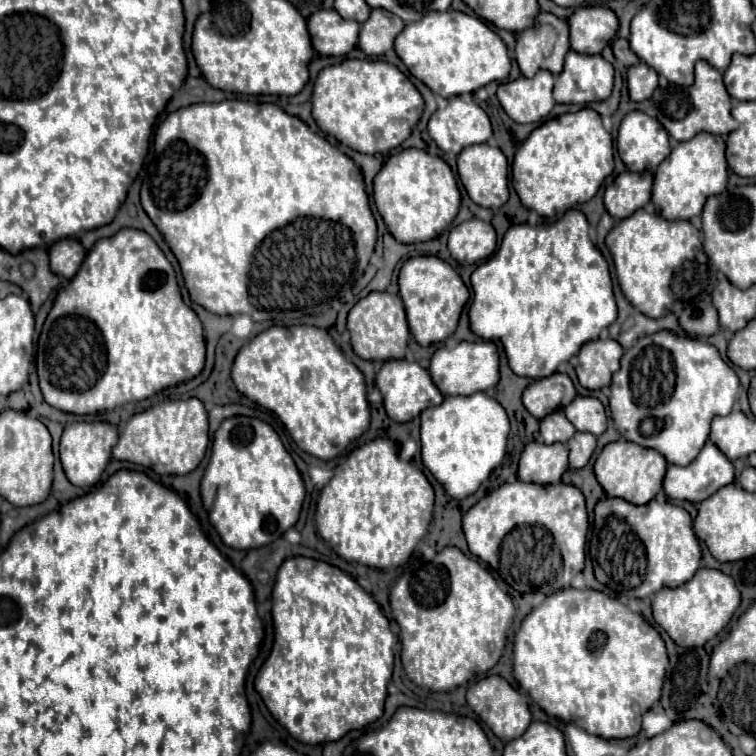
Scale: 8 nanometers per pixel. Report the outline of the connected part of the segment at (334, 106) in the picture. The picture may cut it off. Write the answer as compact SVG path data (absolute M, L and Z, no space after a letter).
M345 59L339 65L325 67L319 73L319 79L313 87L313 119L319 129L337 141L349 145L359 153L385 153L397 145L401 145L417 125L423 115L423 97L417 87L409 81L405 73L401 73L395 65L385 61L367 61L367 59Z

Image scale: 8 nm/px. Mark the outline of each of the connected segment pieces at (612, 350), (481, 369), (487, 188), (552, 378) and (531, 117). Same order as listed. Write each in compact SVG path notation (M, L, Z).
M611 337L587 341L577 355L579 365L575 365L579 383L587 389L601 389L603 385L609 385L611 375L619 369L621 355L621 345Z
M461 341L453 349L441 347L433 353L429 373L433 377L433 383L441 389L443 395L463 395L469 397L469 393L477 391L489 391L499 383L499 353L497 345L493 341Z
M481 143L481 145L471 145L471 147L463 149L457 157L457 169L459 169L461 183L465 185L469 197L477 205L499 207L499 205L507 203L507 199L509 199L509 181L507 181L509 163L499 147L493 147L489 143Z
M553 373L543 379L535 379L523 393L523 405L527 411L543 419L555 409L565 407L569 401L573 401L577 395L573 381L567 373Z
M541 69L535 77L517 77L515 81L501 83L497 97L507 115L517 123L533 123L547 117L555 105L553 101L555 77Z

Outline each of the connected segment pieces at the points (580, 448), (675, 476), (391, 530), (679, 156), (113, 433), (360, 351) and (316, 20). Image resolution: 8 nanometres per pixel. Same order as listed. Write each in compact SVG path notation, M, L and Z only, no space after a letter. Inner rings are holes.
M575 433L569 441L569 465L571 467L583 467L587 465L587 461L591 459L593 451L595 451L597 439L591 433Z
M707 441L705 447L701 449L701 453L697 455L697 459L691 461L689 465L683 465L683 467L681 465L669 465L667 467L663 489L671 499L699 503L729 483L733 483L733 463L725 457L725 453L721 453L721 449L717 449L717 445Z
M379 437L357 447L343 463L335 467L335 477L321 489L317 501L317 527L321 537L349 563L361 563L373 569L399 567L409 559L415 545L425 537L433 519L435 491L421 469L399 459L399 445Z
M697 133L697 137L683 141L673 147L671 155L661 161L655 171L653 185L653 205L657 215L665 219L691 219L701 215L705 201L717 193L725 191L727 185L727 161L725 161L725 141L713 133Z
M93 421L93 423L71 423L65 427L59 453L61 453L61 463L67 479L77 485L77 487L89 487L95 485L101 479L101 473L105 471L109 459L111 459L111 449L117 445L117 427L105 421Z
M373 291L367 297L363 297L347 317L347 329L351 333L351 345L353 351L361 359L403 359L407 353L407 341L409 341L409 327L407 327L407 317L405 317L405 307L399 295L391 295L387 291L379 293Z
M321 9L307 21L313 47L319 55L347 55L359 37L359 23L343 19L335 9Z

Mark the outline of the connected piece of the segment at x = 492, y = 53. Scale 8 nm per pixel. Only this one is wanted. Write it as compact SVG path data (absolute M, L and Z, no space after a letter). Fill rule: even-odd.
M453 9L427 13L423 19L405 25L395 39L395 51L419 81L441 97L473 93L491 81L503 81L509 77L511 67L511 61L507 65L507 45L501 37L479 17Z

